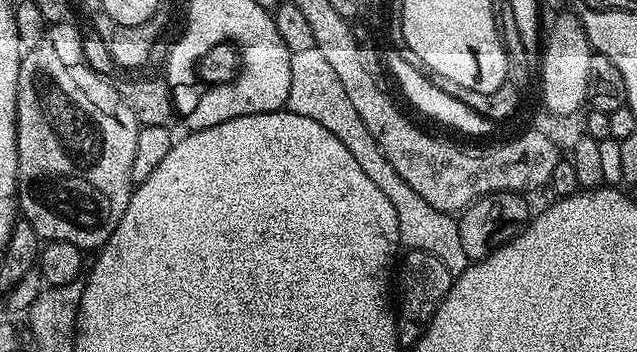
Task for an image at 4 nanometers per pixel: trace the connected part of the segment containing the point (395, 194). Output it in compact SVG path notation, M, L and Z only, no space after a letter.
M317 48L311 50L299 50L291 55L291 90L289 91L288 111L295 114L303 114L303 118L311 118L311 122L319 122L319 126L324 126L326 130L331 130L347 150L351 150L355 162L363 166L363 174L387 194L391 206L395 206L397 217L399 218L399 238L406 249L415 252L426 252L435 254L443 266L454 274L460 274L469 267L471 258L463 250L463 242L459 242L459 226L457 220L448 212L435 210L399 174L395 172L395 166L387 162L387 158L379 150L375 138L363 126L363 118L355 114L355 106L351 106L351 101L347 99L347 90L343 90L343 85L339 83L339 77L335 70L331 70L331 65L323 59L323 54L319 54Z

